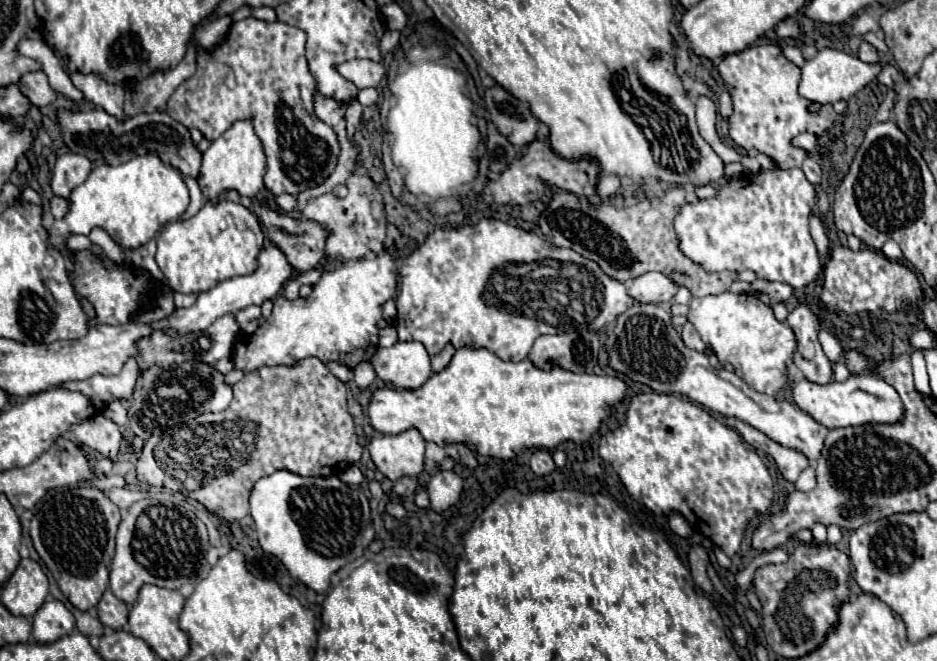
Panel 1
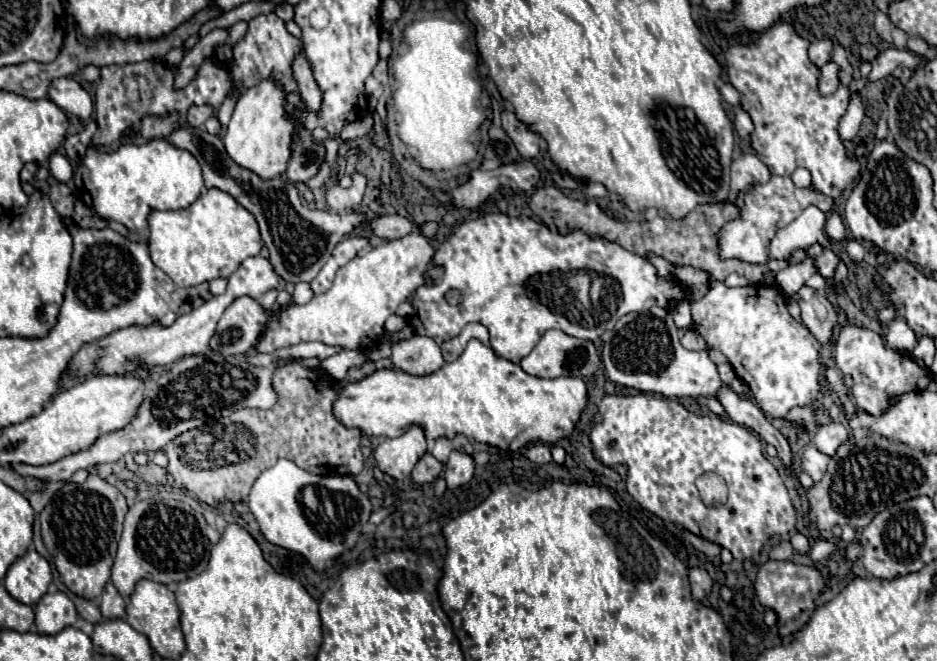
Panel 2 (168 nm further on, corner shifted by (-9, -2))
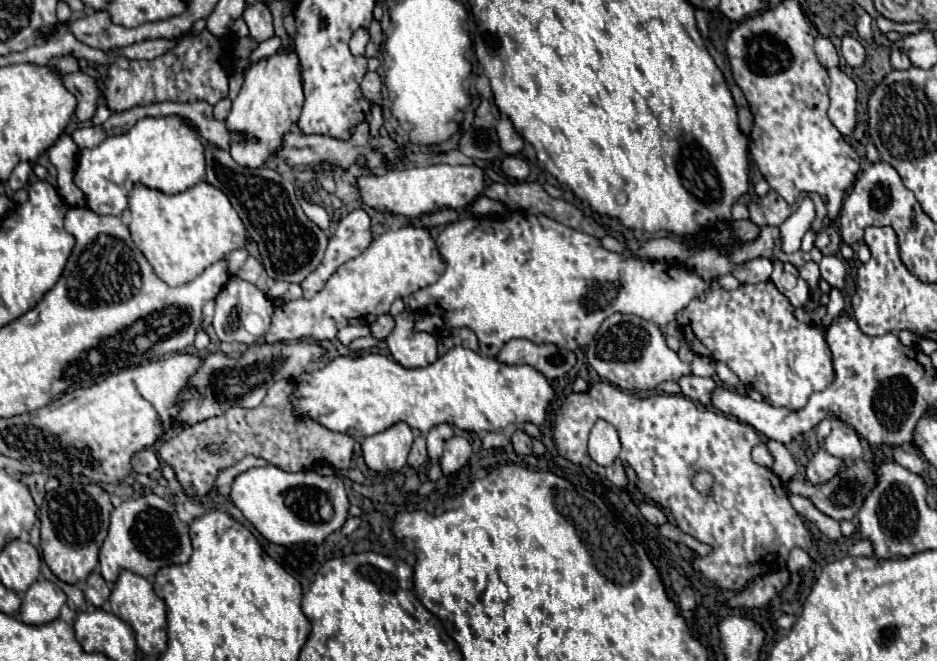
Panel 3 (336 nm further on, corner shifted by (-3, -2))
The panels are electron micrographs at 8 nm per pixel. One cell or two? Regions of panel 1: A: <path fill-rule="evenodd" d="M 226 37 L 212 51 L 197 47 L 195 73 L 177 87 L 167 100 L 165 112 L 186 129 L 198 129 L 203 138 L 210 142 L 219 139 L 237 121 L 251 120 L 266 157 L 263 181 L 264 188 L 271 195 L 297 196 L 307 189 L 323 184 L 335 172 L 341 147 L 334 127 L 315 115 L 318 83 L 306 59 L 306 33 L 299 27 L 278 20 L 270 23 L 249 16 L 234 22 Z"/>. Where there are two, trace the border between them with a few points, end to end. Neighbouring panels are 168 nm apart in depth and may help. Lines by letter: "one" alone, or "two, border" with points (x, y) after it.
A: one

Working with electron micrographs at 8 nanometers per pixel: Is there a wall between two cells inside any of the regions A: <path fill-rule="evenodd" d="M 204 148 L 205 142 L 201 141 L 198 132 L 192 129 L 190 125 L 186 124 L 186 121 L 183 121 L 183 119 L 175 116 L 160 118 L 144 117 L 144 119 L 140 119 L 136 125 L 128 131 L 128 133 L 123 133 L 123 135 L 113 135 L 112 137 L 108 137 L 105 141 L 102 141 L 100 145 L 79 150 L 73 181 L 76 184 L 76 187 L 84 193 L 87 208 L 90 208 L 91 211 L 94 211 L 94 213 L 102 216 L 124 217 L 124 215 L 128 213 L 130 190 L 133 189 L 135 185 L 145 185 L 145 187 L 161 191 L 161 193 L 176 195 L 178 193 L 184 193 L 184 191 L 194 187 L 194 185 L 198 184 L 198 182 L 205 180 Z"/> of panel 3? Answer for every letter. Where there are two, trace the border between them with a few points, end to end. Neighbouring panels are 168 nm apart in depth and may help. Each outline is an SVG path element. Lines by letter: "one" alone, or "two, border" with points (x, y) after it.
A: one

